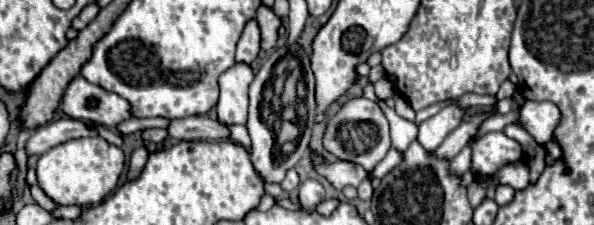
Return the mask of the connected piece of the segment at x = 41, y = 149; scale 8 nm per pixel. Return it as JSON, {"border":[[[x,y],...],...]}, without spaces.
{"border":[[[61,118],[55,122],[49,122],[33,132],[33,136],[27,140],[27,152],[29,154],[45,154],[57,144],[63,144],[73,138],[83,136],[97,136],[95,126],[85,124],[75,118]]]}

